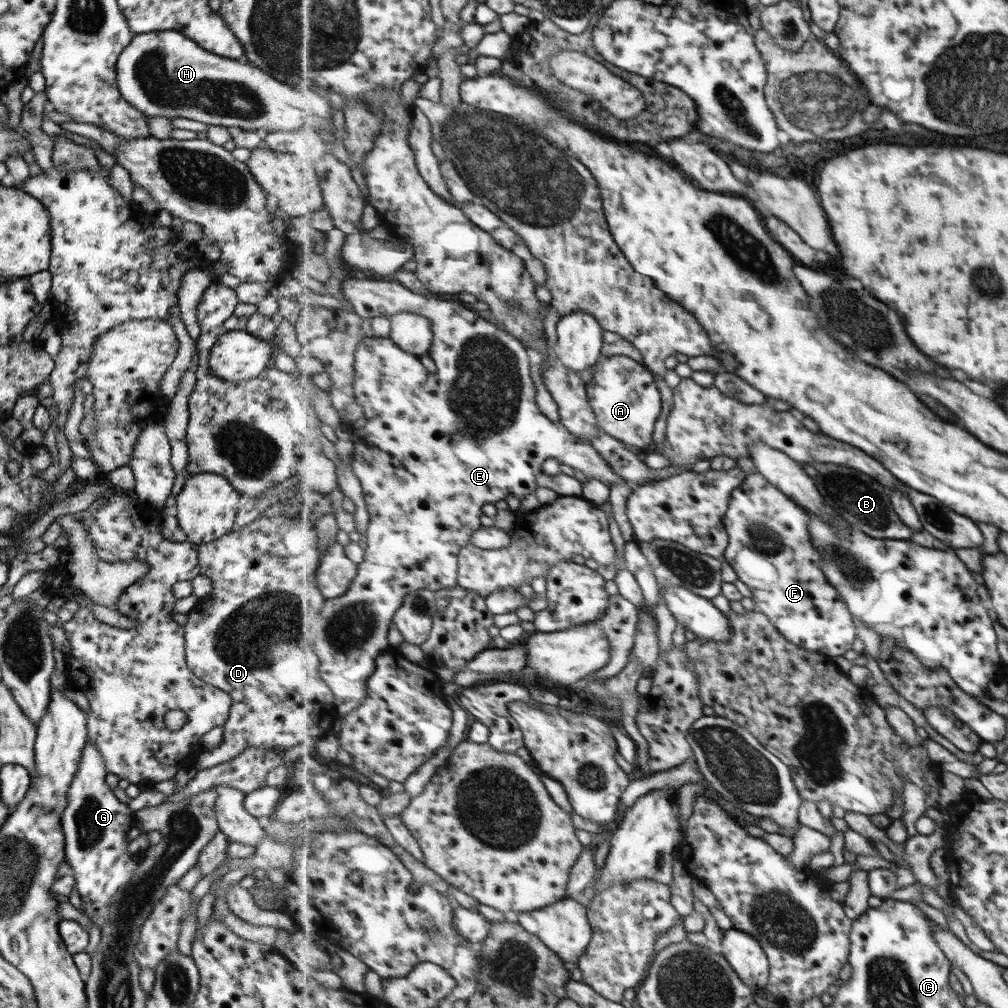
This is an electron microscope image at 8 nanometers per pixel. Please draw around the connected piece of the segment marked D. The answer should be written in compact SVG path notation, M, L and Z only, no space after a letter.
M289 509L273 517L259 516L243 528L198 545L198 574L211 579L212 589L187 613L183 627L185 663L197 679L225 692L231 698L231 707L222 724L221 741L209 751L199 750L193 767L196 771L228 762L244 748L253 746L282 749L290 754L311 750L318 739L330 733L336 718L336 694L321 677L321 660L313 650L314 638L305 642L299 638L303 630L313 634L313 624L319 620L326 603L316 572L327 534L328 530L320 523L297 518Z

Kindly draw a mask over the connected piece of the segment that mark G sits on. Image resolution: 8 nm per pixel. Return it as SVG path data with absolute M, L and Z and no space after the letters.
M86 740L81 749L75 777L69 785L67 804L61 813L64 836L64 860L71 868L74 886L80 901L85 905L85 915L99 929L109 915L109 902L133 876L143 857L140 851L127 852L126 834L133 826L133 812L116 797L105 784L105 766L92 742Z

